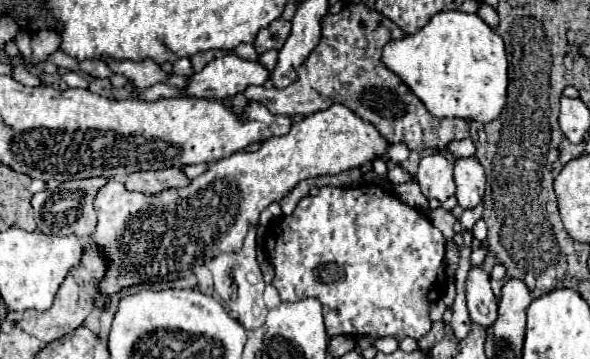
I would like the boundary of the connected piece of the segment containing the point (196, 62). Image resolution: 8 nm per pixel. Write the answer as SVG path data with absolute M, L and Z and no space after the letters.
M212 49L212 51L204 51L204 53L196 53L190 57L190 63L192 63L192 69L194 73L200 73L200 69L204 69L204 65L208 65L212 59L216 57L224 57L232 51L224 51L224 49Z

